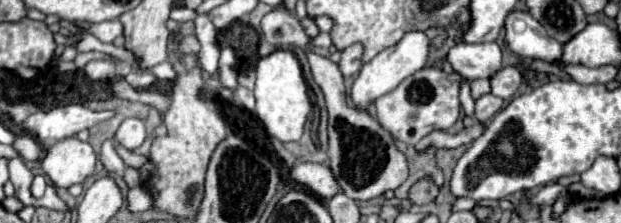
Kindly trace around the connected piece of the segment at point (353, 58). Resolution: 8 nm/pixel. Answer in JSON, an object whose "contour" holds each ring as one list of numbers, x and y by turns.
{"contour":[[359,42,351,44,349,48,345,48,343,54,341,54,341,62,339,62,343,76,357,74,359,68,361,68,361,58,363,58,363,46]]}

